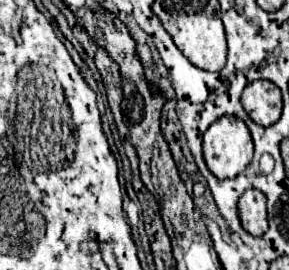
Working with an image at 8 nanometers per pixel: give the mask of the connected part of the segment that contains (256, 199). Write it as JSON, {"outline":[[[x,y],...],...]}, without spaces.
{"outline":[[[248,189],[238,203],[242,227],[252,235],[264,235],[268,231],[266,219],[266,195],[258,189]]]}

